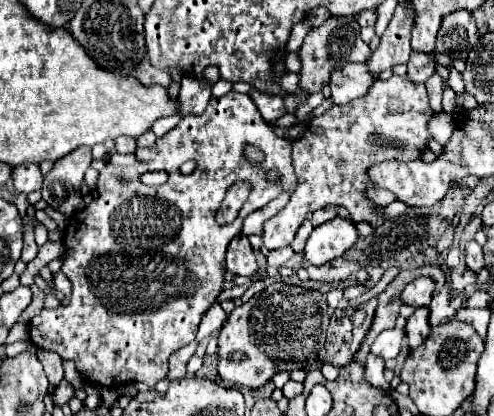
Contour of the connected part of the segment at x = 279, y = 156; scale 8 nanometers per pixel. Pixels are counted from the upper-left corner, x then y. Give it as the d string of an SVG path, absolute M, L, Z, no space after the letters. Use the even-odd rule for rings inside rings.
M233 90L221 98L211 98L201 116L185 116L171 132L157 138L151 148L137 148L135 158L137 162L133 166L103 168L97 180L97 200L85 208L87 214L83 210L69 218L69 226L63 236L65 262L61 268L73 284L69 302L55 310L45 308L29 322L29 340L37 348L57 352L63 360L71 360L83 380L107 388L123 382L143 382L153 388L167 376L169 356L195 340L203 314L225 290L225 252L229 242L241 234L243 220L281 192L293 192L297 186L291 166L291 142L275 134L273 124L263 120L261 112L247 94ZM245 144L255 144L265 152L267 170L275 170L279 176L277 184L265 178L267 170L263 166L253 166L243 158ZM185 160L197 162L197 170L193 174L183 176L179 172ZM153 168L163 168L169 174L169 180L159 188L145 186L139 180L141 174L151 172ZM237 180L251 182L253 192L249 194L249 200L241 208L237 220L227 226L219 226L215 222L215 212L219 210L227 188Z

